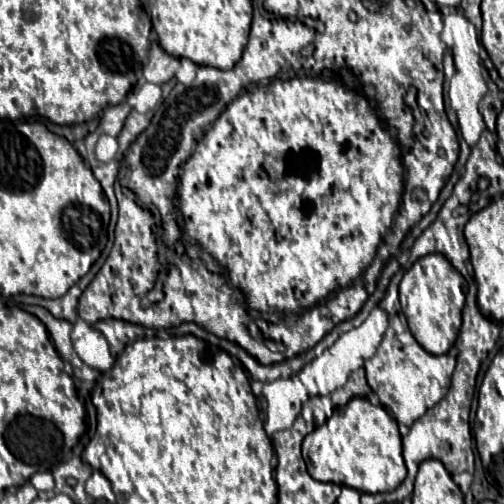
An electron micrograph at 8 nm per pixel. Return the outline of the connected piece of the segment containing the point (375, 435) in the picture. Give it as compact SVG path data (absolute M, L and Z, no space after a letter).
M354 397L342 409L334 409L334 415L324 425L306 435L302 457L308 473L316 481L346 485L360 493L394 491L406 477L402 443L394 417L382 405L372 405L364 397Z

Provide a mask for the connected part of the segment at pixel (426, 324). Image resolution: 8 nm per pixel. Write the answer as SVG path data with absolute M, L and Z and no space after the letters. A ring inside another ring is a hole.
M432 253L416 261L400 281L400 303L408 319L408 327L416 341L428 353L444 355L454 345L462 324L462 309L465 305L465 292L462 287L464 281L462 275L440 253Z

